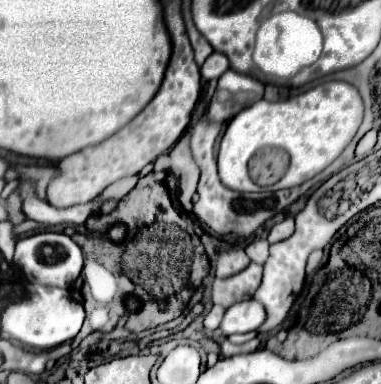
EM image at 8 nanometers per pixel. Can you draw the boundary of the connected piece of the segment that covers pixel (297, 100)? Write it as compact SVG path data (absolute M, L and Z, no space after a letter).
M331 80L289 100L259 100L229 120L219 144L221 182L237 192L293 188L325 170L353 140L363 120L363 100L355 86Z

